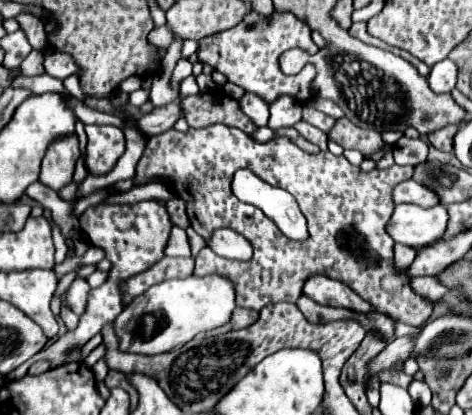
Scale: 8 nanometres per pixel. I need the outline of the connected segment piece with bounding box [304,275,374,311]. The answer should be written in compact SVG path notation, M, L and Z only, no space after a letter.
M312 275L306 285L304 285L304 295L316 301L318 305L328 305L328 307L346 307L354 311L374 311L372 305L366 305L366 301L352 293L348 285L342 281L322 277L322 275Z

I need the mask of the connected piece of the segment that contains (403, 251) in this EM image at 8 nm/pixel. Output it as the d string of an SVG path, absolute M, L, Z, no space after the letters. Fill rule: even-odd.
M396 245L394 247L394 269L404 271L416 257L416 249L408 249L406 245Z

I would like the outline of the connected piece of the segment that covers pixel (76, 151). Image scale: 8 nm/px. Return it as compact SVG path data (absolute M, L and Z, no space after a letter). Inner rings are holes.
M76 133L54 139L48 145L46 157L42 161L40 181L54 191L58 191L66 183L70 183L78 155L80 155L80 143L78 143Z

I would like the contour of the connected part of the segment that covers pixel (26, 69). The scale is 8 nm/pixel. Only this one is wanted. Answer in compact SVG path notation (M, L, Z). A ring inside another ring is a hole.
M32 51L24 61L22 61L22 73L24 75L40 75L44 73L44 67L42 67L42 61L44 61L44 55L42 51Z

